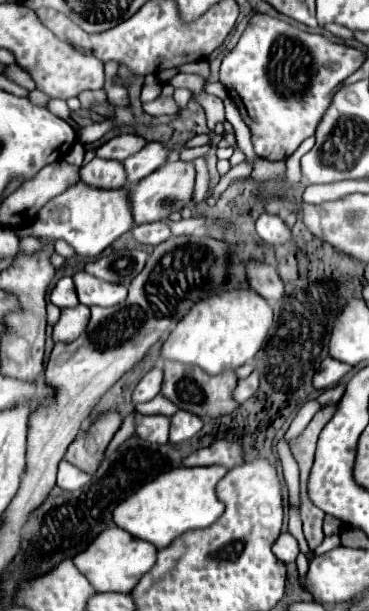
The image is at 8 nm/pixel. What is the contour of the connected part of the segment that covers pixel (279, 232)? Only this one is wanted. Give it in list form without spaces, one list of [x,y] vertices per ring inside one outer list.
[[[262,213],[256,221],[256,233],[268,243],[268,245],[280,245],[290,239],[290,229],[284,225],[284,221],[278,215]]]

